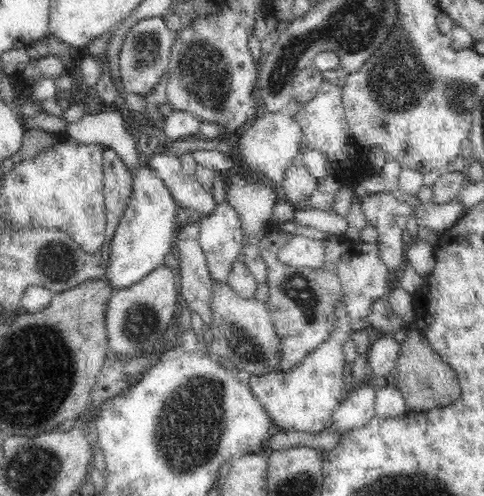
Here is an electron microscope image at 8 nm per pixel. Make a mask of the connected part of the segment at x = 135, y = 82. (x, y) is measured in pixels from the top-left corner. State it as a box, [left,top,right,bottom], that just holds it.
[119,16,175,95]

